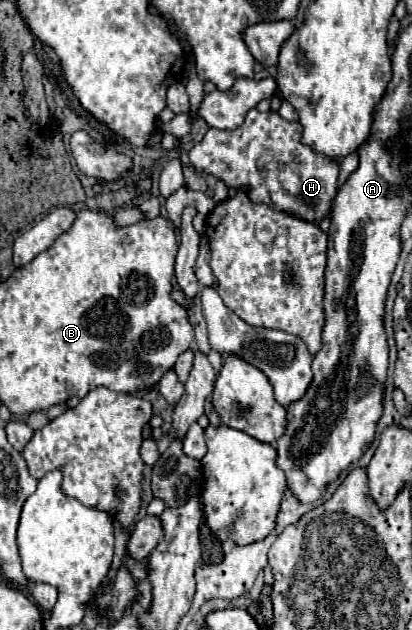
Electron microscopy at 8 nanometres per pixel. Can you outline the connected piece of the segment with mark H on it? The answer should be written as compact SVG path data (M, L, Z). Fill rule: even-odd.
M249 109L243 125L239 125L237 129L209 129L203 141L189 151L189 161L195 171L213 175L229 189L247 189L251 201L255 201L253 189L261 183L261 171L275 173L281 189L271 195L273 209L319 225L331 215L331 205L337 195L339 161L319 155L313 149L301 145L301 131L303 127L299 123L285 121L275 111L261 113L257 109Z

